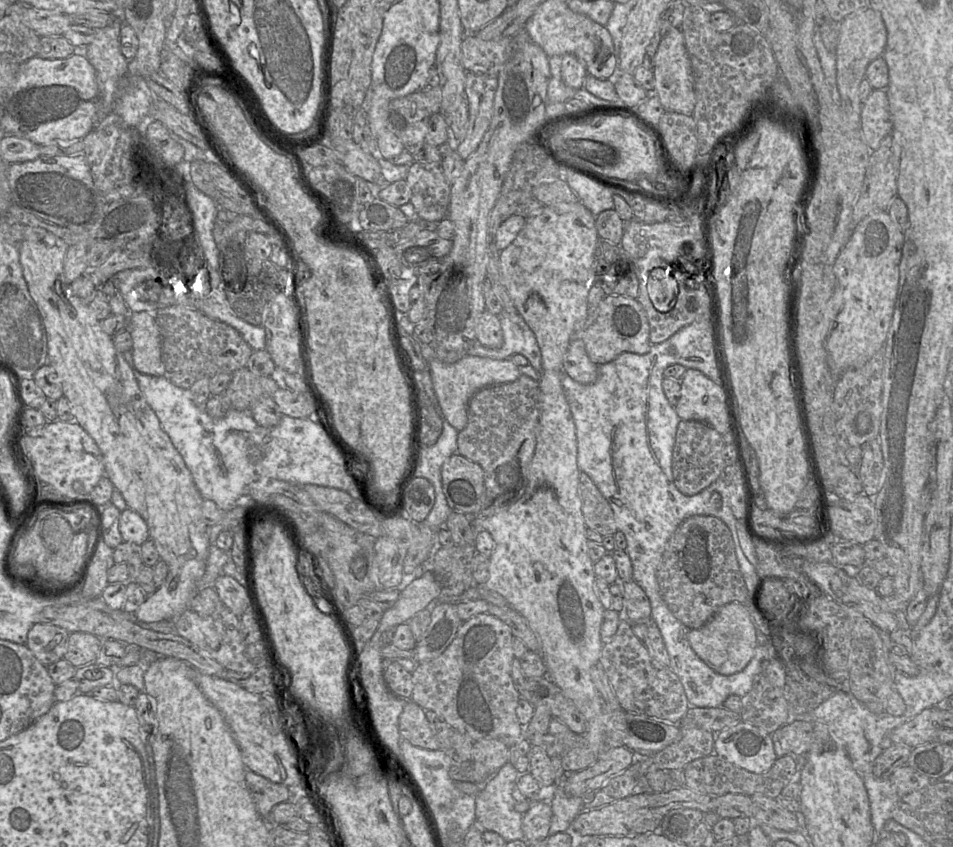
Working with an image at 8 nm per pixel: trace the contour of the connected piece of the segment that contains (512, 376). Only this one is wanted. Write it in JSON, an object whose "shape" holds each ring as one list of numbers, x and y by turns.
{"shape":[[469,354,454,363,432,359,429,362,428,374,444,419,458,431,467,425,467,407,473,394,487,386,513,382,521,375,518,366,509,359,492,359]]}

